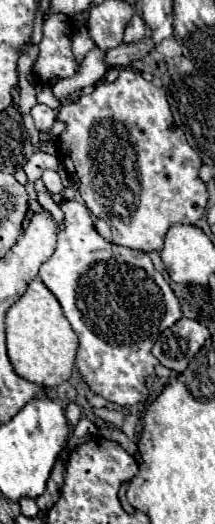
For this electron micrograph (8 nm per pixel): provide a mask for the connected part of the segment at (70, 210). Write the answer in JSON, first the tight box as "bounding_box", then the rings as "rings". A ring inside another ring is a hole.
{"bounding_box":[40,202,182,406],"rings":[[[62,202],[62,210],[66,214],[64,230],[58,232],[58,246],[54,254],[40,266],[40,280],[58,298],[70,326],[80,338],[76,366],[86,384],[106,400],[120,406],[146,402],[146,378],[154,374],[154,366],[158,364],[150,350],[156,338],[182,318],[180,302],[164,276],[152,266],[146,252],[110,244],[94,230],[90,210],[82,202]]]}

